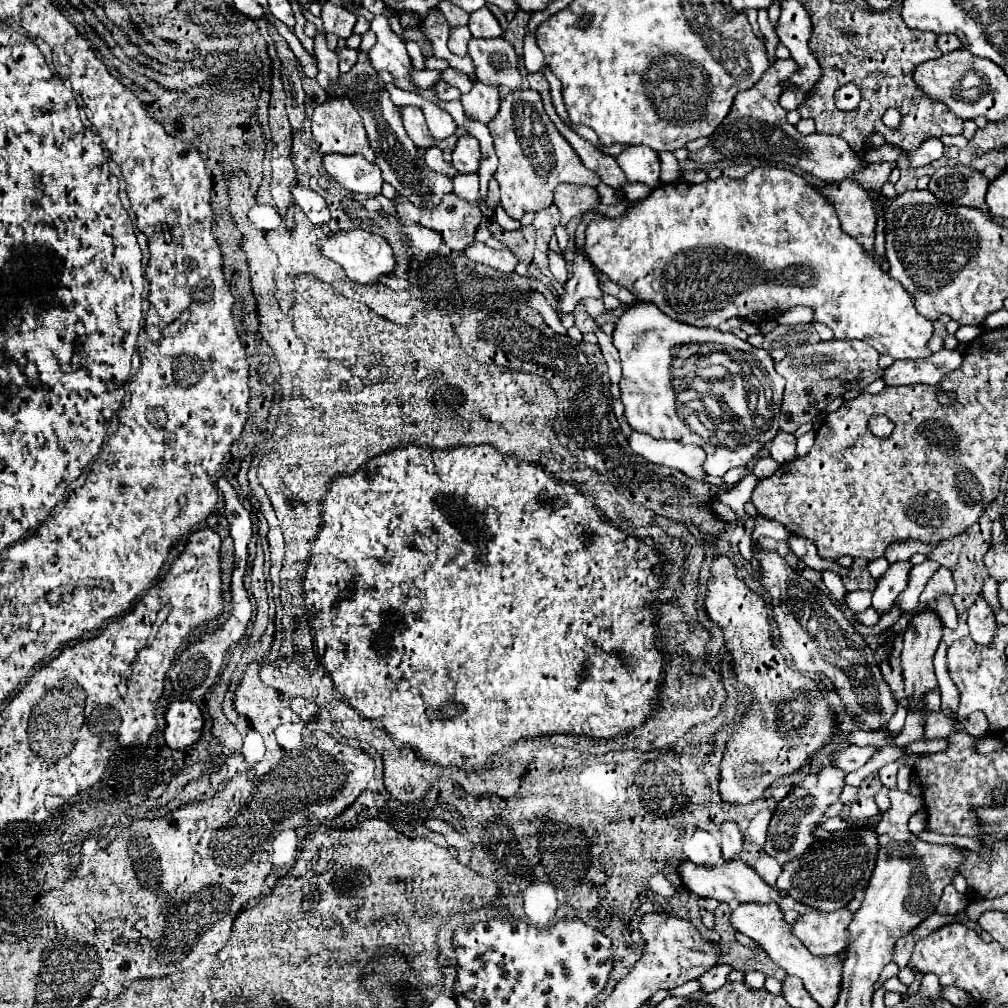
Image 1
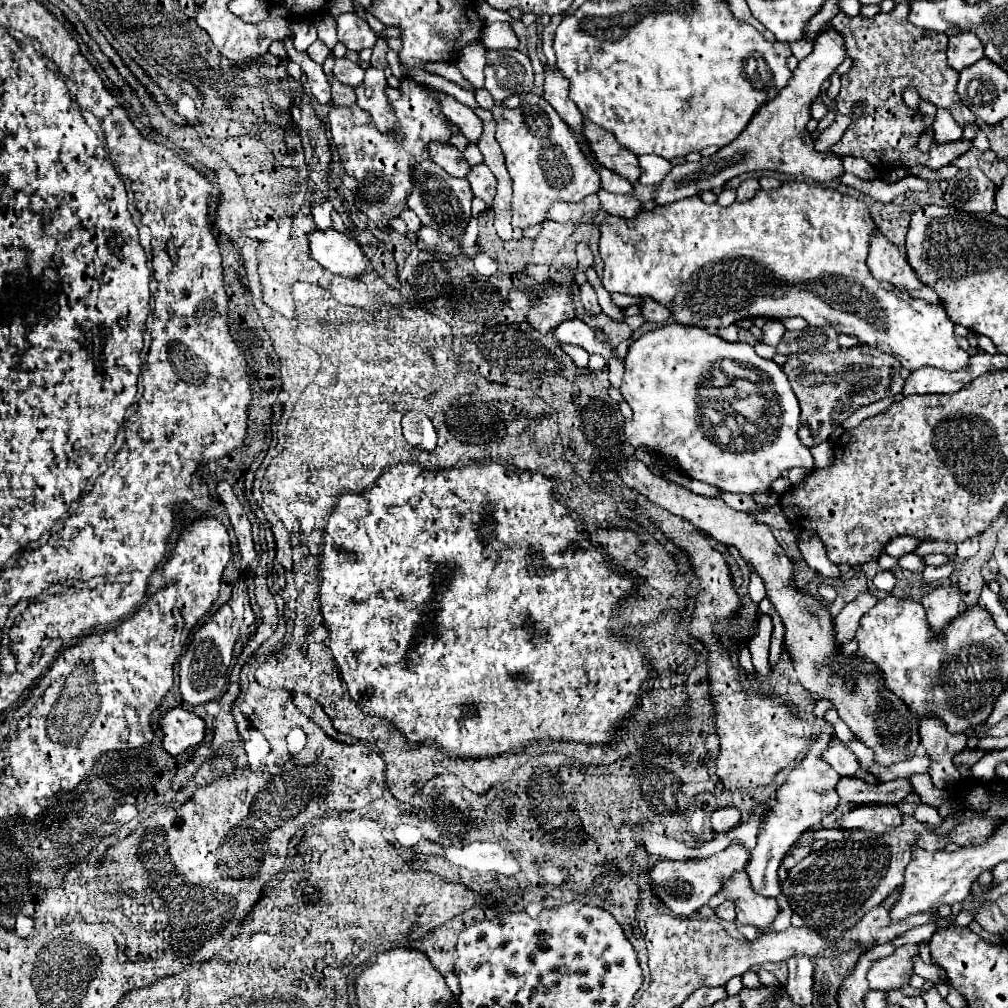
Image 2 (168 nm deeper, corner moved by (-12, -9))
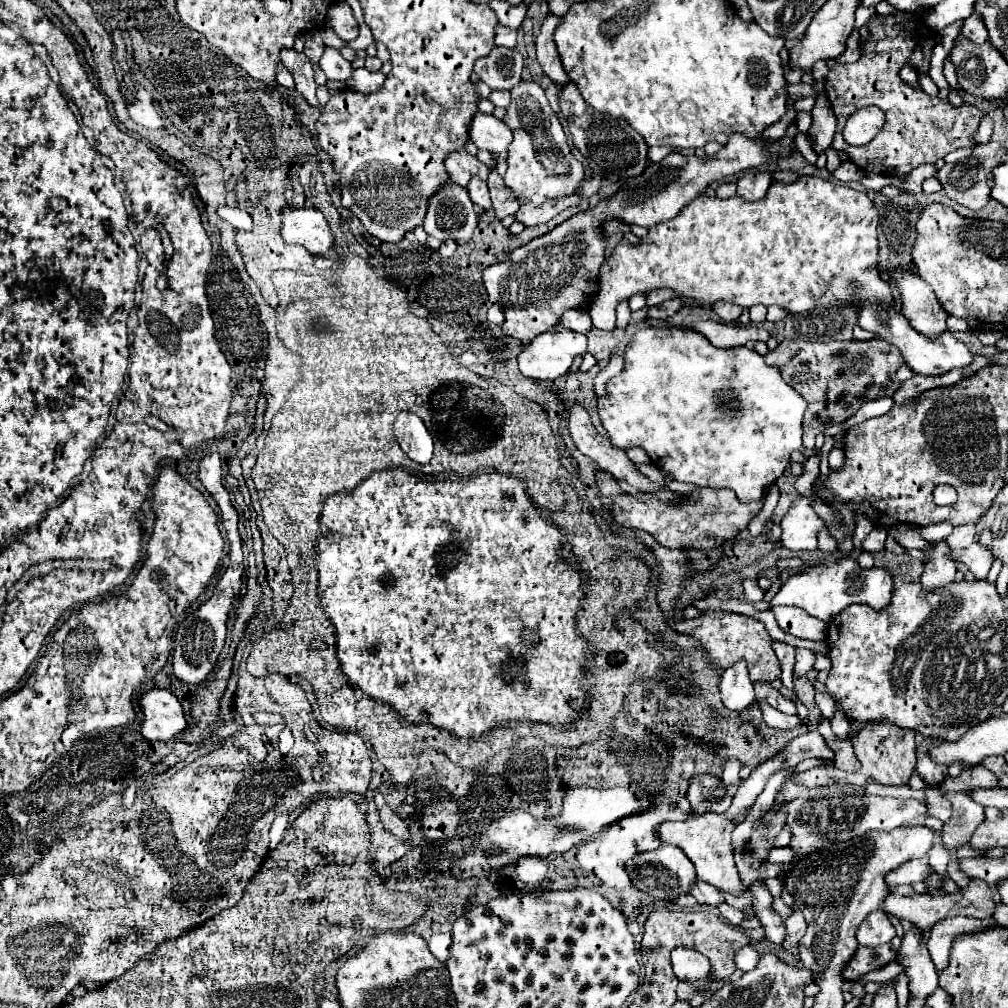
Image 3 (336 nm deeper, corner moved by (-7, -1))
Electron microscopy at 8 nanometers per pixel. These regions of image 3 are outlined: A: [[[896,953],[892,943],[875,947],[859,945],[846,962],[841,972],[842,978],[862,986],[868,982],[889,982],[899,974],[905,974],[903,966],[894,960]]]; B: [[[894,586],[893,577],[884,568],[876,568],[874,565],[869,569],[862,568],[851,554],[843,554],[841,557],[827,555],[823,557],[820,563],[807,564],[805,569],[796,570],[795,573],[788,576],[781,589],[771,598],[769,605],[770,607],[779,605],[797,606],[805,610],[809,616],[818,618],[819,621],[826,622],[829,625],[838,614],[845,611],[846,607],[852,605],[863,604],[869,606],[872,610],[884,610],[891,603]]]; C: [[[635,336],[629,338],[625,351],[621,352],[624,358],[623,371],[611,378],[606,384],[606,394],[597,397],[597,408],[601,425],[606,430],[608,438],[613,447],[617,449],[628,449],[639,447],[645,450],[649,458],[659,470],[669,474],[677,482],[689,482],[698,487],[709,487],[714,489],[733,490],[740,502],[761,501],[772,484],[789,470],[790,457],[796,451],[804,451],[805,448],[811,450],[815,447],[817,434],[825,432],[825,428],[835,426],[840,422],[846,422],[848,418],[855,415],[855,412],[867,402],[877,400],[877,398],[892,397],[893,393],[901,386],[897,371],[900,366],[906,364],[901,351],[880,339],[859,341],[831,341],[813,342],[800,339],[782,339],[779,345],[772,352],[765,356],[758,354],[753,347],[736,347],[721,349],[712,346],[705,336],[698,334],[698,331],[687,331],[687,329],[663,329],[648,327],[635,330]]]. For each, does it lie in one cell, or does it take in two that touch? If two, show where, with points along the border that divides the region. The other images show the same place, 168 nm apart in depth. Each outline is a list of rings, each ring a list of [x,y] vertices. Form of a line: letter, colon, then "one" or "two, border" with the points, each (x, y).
A: two, border (893, 960), (868, 971), (855, 981)
B: one
C: two, border (764, 356), (807, 403), (801, 418), (804, 448)

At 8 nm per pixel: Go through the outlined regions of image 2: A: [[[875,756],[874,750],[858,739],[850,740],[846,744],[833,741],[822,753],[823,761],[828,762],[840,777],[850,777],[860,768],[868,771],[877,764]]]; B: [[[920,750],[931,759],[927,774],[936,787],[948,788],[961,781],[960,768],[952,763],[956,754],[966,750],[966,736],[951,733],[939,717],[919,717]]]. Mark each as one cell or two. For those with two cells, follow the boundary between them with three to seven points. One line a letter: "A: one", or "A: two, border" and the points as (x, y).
A: two, border (843, 744), (855, 755), (860, 767)
B: one

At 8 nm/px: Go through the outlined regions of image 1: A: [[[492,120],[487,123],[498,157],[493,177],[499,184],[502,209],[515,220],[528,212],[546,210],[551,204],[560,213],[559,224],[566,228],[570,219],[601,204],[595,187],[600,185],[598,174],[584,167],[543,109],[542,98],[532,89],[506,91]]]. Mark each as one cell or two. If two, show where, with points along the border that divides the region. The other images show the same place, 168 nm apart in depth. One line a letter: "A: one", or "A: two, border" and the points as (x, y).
A: two, border (594, 187), (587, 184), (559, 184), (553, 190), (550, 198), (552, 203)

